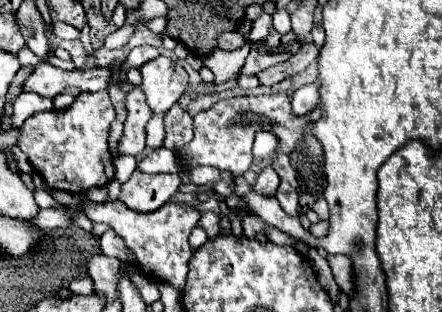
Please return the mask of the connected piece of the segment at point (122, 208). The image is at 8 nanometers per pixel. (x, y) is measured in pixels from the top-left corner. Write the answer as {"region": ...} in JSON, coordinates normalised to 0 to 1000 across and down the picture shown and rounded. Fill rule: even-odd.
{"region":[[[224,647],[224,654],[206,654],[197,692],[210,712],[238,712],[247,718],[265,756],[278,763],[283,788],[305,814],[305,840],[310,853],[346,897],[355,904],[378,904],[387,917],[396,917],[396,929],[414,929],[419,910],[419,885],[423,885],[423,840],[437,814],[432,788],[428,788],[428,750],[432,737],[446,724],[455,686],[423,654],[391,654],[378,647],[369,654],[369,667],[324,686],[324,679],[296,679],[296,667],[287,667],[283,654],[269,647]]]}

